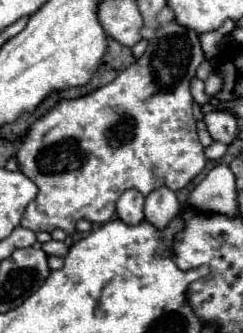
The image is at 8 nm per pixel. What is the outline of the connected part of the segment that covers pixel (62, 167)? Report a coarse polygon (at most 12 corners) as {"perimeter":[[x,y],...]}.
{"perimeter":[[177,22],[113,82],[31,126],[23,228],[105,224],[127,188],[205,168]]}

